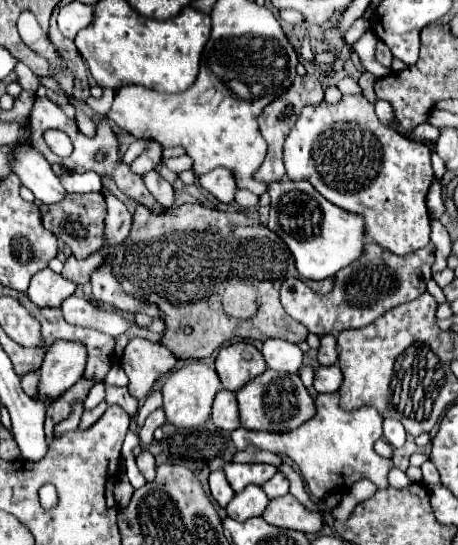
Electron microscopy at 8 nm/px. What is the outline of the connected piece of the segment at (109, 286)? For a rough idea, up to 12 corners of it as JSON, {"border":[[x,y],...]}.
{"border":[[110,263],[90,279],[98,305],[114,305],[124,313],[160,315],[122,291]]}

